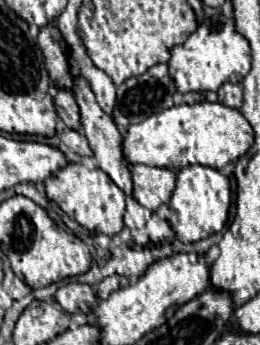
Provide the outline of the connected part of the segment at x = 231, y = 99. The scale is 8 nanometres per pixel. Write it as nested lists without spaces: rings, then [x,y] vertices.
[[[224,83],[218,89],[218,101],[228,105],[228,107],[240,109],[242,107],[242,87],[240,85],[232,85],[232,83]]]

